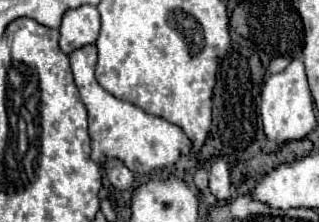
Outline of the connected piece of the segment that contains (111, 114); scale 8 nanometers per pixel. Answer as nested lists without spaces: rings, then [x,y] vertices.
[[[88,44],[70,54],[70,66],[74,74],[74,82],[80,90],[80,98],[88,110],[90,138],[92,138],[92,160],[104,164],[106,158],[120,158],[132,172],[150,174],[156,168],[172,166],[180,160],[180,156],[190,154],[188,136],[174,124],[164,118],[144,114],[138,106],[118,100],[110,92],[106,92],[94,78],[96,68],[96,46]]]

